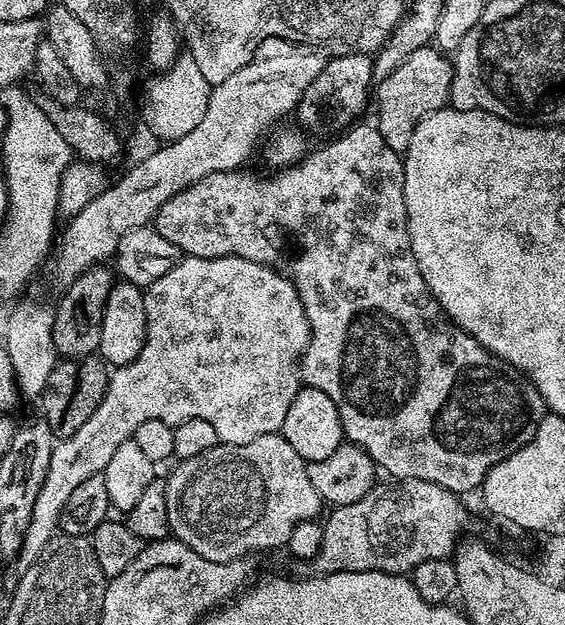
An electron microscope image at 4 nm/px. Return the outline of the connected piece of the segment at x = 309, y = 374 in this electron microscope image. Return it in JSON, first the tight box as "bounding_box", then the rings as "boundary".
{"bounding_box":[154,122,546,493],"boundary":[[[357,122],[343,133],[337,134],[331,141],[325,142],[328,144],[321,151],[313,150],[301,159],[297,166],[277,170],[272,176],[246,171],[248,169],[214,172],[162,204],[160,211],[155,215],[154,226],[158,233],[162,233],[162,237],[166,237],[166,241],[174,241],[174,245],[179,247],[185,256],[197,255],[217,259],[233,255],[255,263],[265,263],[291,279],[306,309],[308,324],[312,329],[308,348],[304,350],[304,357],[300,360],[303,382],[314,389],[322,389],[322,393],[326,393],[330,401],[336,403],[345,440],[361,447],[375,461],[381,472],[389,471],[393,475],[391,478],[396,481],[430,481],[442,485],[447,491],[457,493],[472,491],[475,487],[477,490],[490,473],[490,469],[498,465],[498,461],[522,449],[522,445],[529,443],[534,433],[538,433],[538,425],[546,414],[544,398],[536,392],[536,387],[528,380],[528,376],[523,375],[517,367],[492,355],[474,336],[457,327],[432,296],[418,269],[418,261],[410,245],[404,200],[404,161],[401,152],[390,149],[390,145],[382,141],[382,133],[375,125],[364,122]]]}

